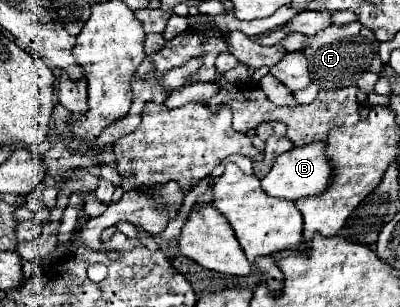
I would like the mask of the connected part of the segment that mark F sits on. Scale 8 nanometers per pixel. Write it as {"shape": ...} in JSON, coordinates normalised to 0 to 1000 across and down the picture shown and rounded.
{"shape":[[[900,72],[860,78],[860,85],[820,85],[815,98],[795,104],[790,117],[775,124],[770,150],[760,156],[760,182],[775,215],[775,254],[780,267],[805,287],[805,293],[845,293],[865,280],[885,280],[890,261],[910,235],[935,235],[950,241],[955,202],[945,189],[945,124],[935,104]]]}

